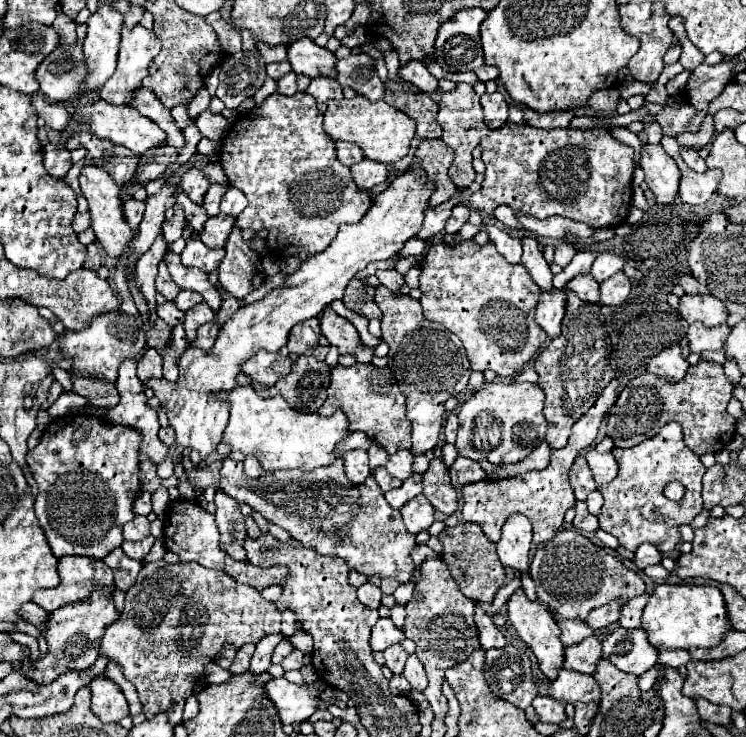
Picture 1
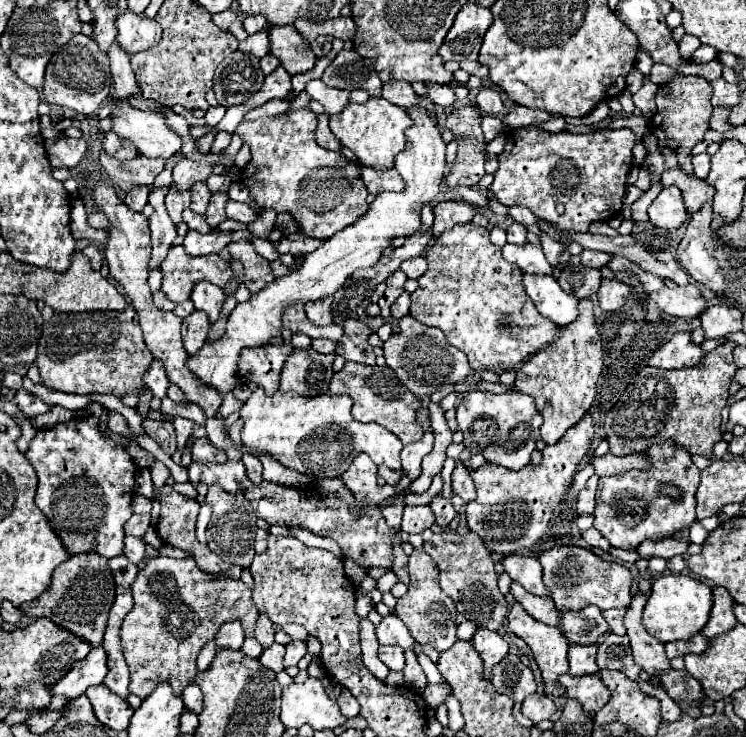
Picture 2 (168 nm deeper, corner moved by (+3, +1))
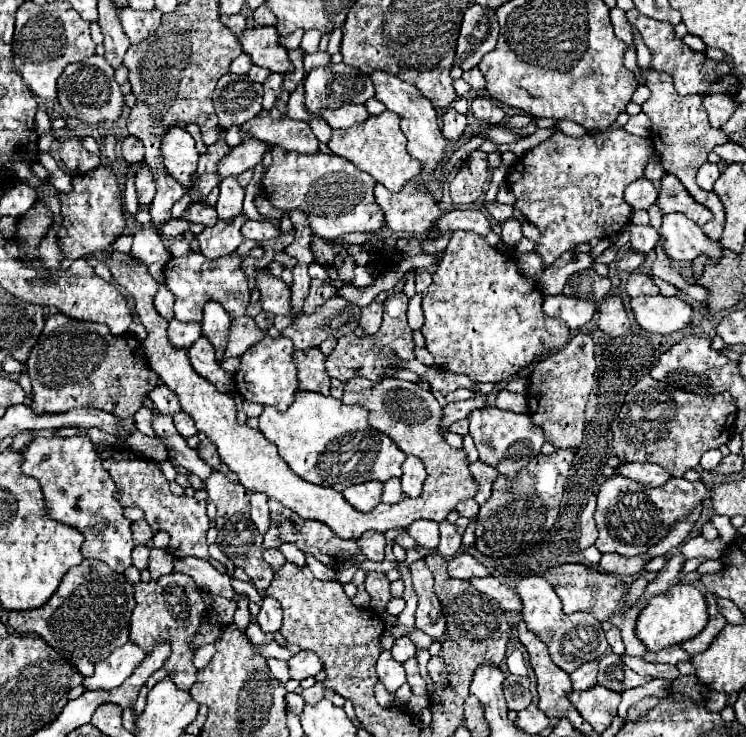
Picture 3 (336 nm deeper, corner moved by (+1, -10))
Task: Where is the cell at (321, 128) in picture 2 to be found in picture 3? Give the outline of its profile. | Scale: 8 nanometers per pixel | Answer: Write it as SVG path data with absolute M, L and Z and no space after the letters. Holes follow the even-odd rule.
M269 116L253 118L241 126L241 134L243 134L243 140L247 134L251 134L257 140L277 144L297 154L317 154L319 152L319 140L311 132L309 124L303 120L291 120L291 118L273 120Z

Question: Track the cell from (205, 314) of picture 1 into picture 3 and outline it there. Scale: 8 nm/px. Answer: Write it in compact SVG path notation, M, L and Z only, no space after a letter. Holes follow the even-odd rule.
M199 336L187 350L191 366L199 372L199 376L203 376L205 380L209 380L219 392L229 392L233 386L233 374L225 372L217 360L215 360L215 350L211 346L211 342L205 336Z

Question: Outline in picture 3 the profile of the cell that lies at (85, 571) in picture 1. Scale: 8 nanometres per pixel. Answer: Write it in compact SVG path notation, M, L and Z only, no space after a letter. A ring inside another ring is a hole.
M83 560L81 566L73 566L63 576L47 604L33 612L9 612L9 626L19 634L33 632L41 636L61 656L69 658L83 676L89 676L97 660L103 660L129 640L129 616L133 606L133 582L113 572L105 562Z

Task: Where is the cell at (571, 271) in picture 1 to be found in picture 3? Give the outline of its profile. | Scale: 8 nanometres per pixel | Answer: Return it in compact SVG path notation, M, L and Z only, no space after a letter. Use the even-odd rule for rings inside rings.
M627 252L623 258L615 260L615 266L617 270L621 272L635 272L645 260L645 254L639 254L639 252Z

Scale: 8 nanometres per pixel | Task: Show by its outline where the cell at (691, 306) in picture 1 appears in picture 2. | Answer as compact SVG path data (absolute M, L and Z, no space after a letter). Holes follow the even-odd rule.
M695 285L685 287L663 287L659 293L647 293L647 297L667 315L691 319L705 311L705 299Z

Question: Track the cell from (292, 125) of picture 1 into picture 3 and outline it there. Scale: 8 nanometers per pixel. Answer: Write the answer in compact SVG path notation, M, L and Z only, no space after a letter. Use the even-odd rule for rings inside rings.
M273 146L271 154L273 164L265 170L261 186L267 200L271 202L271 206L283 212L305 212L315 236L333 240L347 232L375 232L381 228L383 212L373 198L375 180L359 170L353 162L327 154L301 156L279 146Z

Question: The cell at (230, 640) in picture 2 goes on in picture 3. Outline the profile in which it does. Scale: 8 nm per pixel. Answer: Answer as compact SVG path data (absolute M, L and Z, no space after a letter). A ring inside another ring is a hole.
M241 600L237 604L237 610L235 610L235 616L233 616L233 624L245 634L247 626L249 626L249 610L247 610L247 602Z

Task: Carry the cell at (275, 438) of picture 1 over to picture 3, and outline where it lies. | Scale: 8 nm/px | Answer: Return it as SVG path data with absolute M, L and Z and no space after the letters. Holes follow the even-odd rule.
M297 392L285 412L265 406L259 416L259 430L271 440L287 466L307 482L329 486L335 492L369 482L401 476L401 464L407 458L389 436L367 426L367 412L361 406L345 406L333 396Z

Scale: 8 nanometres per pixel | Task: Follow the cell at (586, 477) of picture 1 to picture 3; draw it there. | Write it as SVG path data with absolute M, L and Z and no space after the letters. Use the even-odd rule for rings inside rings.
M595 494L589 498L587 506L581 512L581 538L579 538L579 548L587 548L597 540L597 526L595 526Z

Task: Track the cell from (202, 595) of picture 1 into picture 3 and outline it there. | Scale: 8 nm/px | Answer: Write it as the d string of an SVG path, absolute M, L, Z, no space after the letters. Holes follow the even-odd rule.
M167 574L159 580L151 582L137 582L135 584L135 610L131 614L131 626L129 626L129 640L143 648L143 652L153 652L155 646L167 642L171 646L171 656L165 660L165 670L171 680L181 690L191 690L191 686L197 680L197 668L193 666L195 648L191 646L195 636L199 634L199 626L203 616L207 614L207 606L203 602L201 590L187 574Z

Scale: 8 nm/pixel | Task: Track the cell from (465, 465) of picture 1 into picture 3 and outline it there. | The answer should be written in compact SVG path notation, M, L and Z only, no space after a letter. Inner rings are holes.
M471 498L471 500L463 500L463 502L459 502L455 510L457 510L461 516L473 520L473 518L477 518L477 514L479 514L479 504Z

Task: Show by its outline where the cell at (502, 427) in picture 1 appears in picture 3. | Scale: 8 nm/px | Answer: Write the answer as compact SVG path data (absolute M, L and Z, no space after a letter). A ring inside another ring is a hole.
M485 406L469 414L469 434L473 436L473 442L479 450L479 460L497 468L509 480L515 480L517 472L539 454L539 448L545 442L541 428L537 428L527 414L501 410L495 406Z

